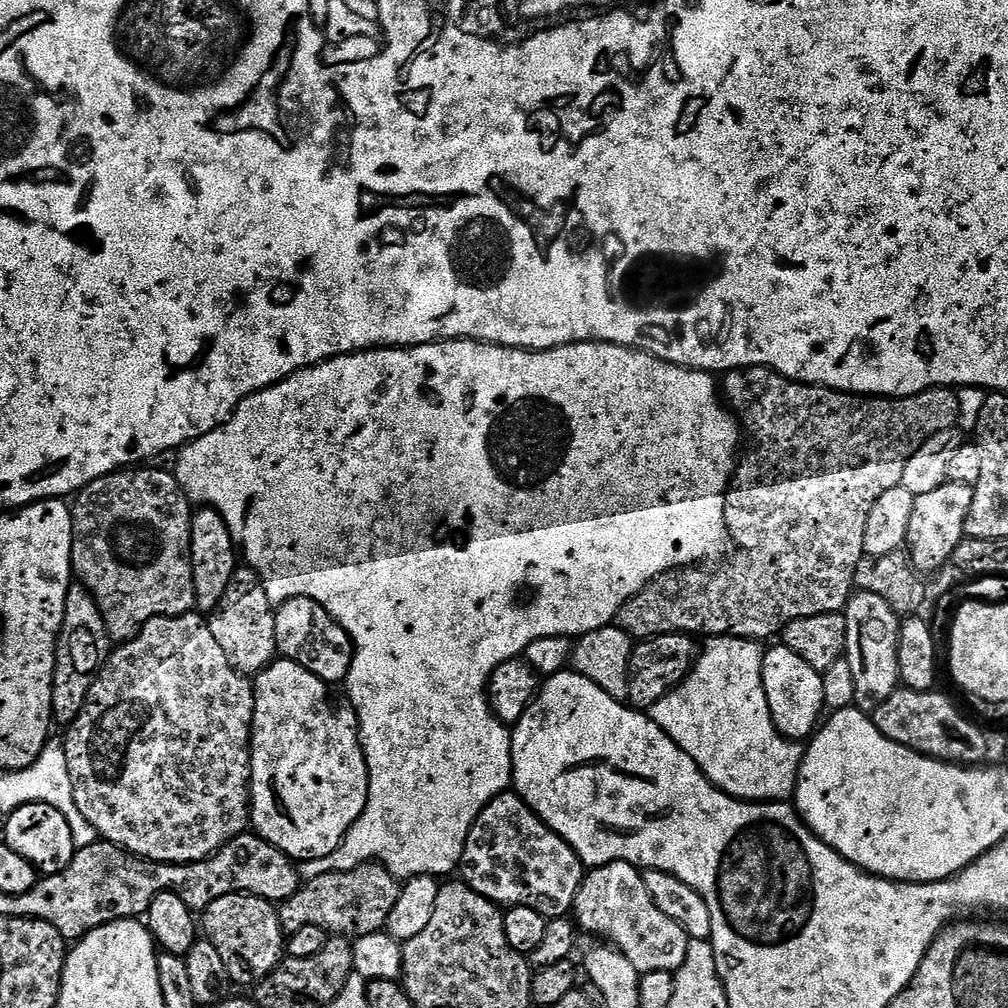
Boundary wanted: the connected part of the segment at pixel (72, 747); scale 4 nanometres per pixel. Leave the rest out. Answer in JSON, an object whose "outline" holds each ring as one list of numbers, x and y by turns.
{"outline":[[203,615,159,616,149,622,134,640,121,643,108,658,108,663,95,677,92,691,84,708,75,717,76,725,72,728,72,737,66,743,68,764,134,764,140,770,140,782,144,772,144,784,140,784,134,794,130,792,130,800,122,802,122,806,102,806,102,802,78,802,86,822,96,832,101,841,116,844,128,852,135,852,146,860,157,860,163,864,195,864,197,860,206,860,216,855,225,844,236,836,245,835,250,828,252,814,252,723,256,709,256,689,253,681,236,669,226,658,226,650,218,646,218,638,214,638,211,623]]}

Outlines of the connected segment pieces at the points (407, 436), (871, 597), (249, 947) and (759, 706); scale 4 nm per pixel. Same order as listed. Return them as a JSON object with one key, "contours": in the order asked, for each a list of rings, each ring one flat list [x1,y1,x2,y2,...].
{"contours":[[[436,340,433,344,418,344,415,348,373,348,367,352,350,352,336,356,333,360,323,360,320,364,314,364,310,368,304,368,301,372,287,376,285,380,279,380,277,384,272,384,269,388,263,388,262,391,247,396,222,426,218,426,202,438,191,440,179,449,177,456,180,457,176,460,176,468,174,467,176,481,184,487,193,505,215,508,222,514,229,530,232,531,232,536,242,549,243,559,244,556,248,559,245,560,247,567,260,575,266,594,271,598,273,605,285,604,287,600,293,600,299,596,314,598,314,602,321,604,348,631,356,646,354,665,356,689,350,692,350,699,356,708,356,716,360,720,360,739,364,741,368,753,368,766,372,774,372,789,368,792,368,811,358,818,358,822,348,832,337,852,321,860,303,861,302,872,305,877,311,878,331,872,352,872,358,866,373,862,384,863,397,878,414,876,443,878,447,872,454,871,459,864,461,867,466,856,468,837,472,835,472,827,479,819,480,812,491,803,495,796,509,791,514,784,513,733,509,725,496,715,491,703,486,699,494,670,498,670,498,666,502,666,507,660,523,657,524,651,532,642,538,642,538,638,554,638,555,636,579,638,585,636,587,632,607,628,623,612,629,600,633,600,641,590,649,587,660,577,677,570,703,565,705,563,703,560,716,560,724,555,727,557,729,555,727,554,728,544,730,546,728,490,732,487,738,467,738,457,741,455,740,432,742,433,741,425,737,417,726,407,721,389,718,387,717,377,713,373,699,372,697,368,683,368,660,360,638,348,627,348,624,344,585,342,564,344,561,348,548,348,545,352,534,352,527,348,504,348,500,344,486,344,482,340]],[[861,591,851,601,850,612,860,623,860,668,858,664,858,692,862,697,875,702,889,700,901,687,900,678,900,625,901,613,896,612,878,594]],[[237,894,218,898,209,908,203,909,202,928,206,931,207,939,211,940,229,961,235,962,248,976,253,976,253,981,259,982,266,976,272,975,286,959,286,933,280,924,280,914,277,905,270,900,263,900,261,896,246,896]],[[713,636,705,644,688,679,650,709,653,722,729,796,749,802,787,801,796,791,805,749,776,727,764,689,765,649,757,641,738,636]]]}

